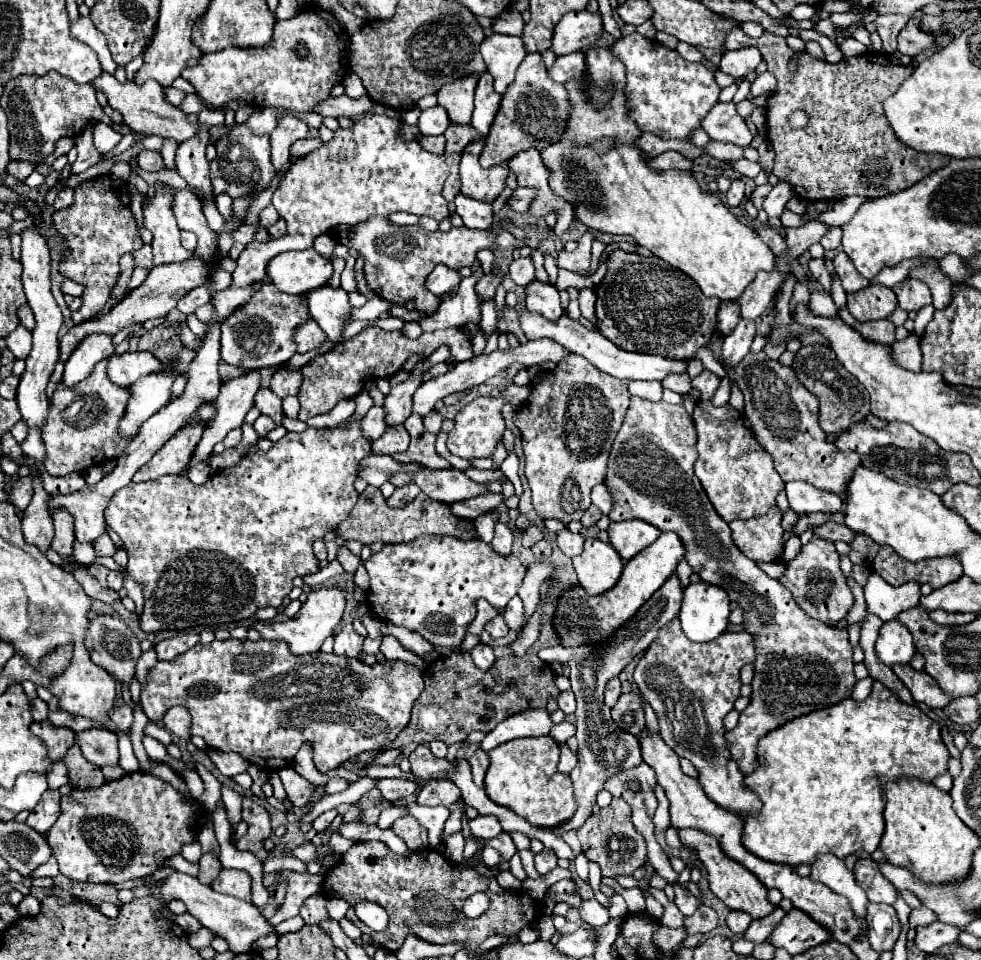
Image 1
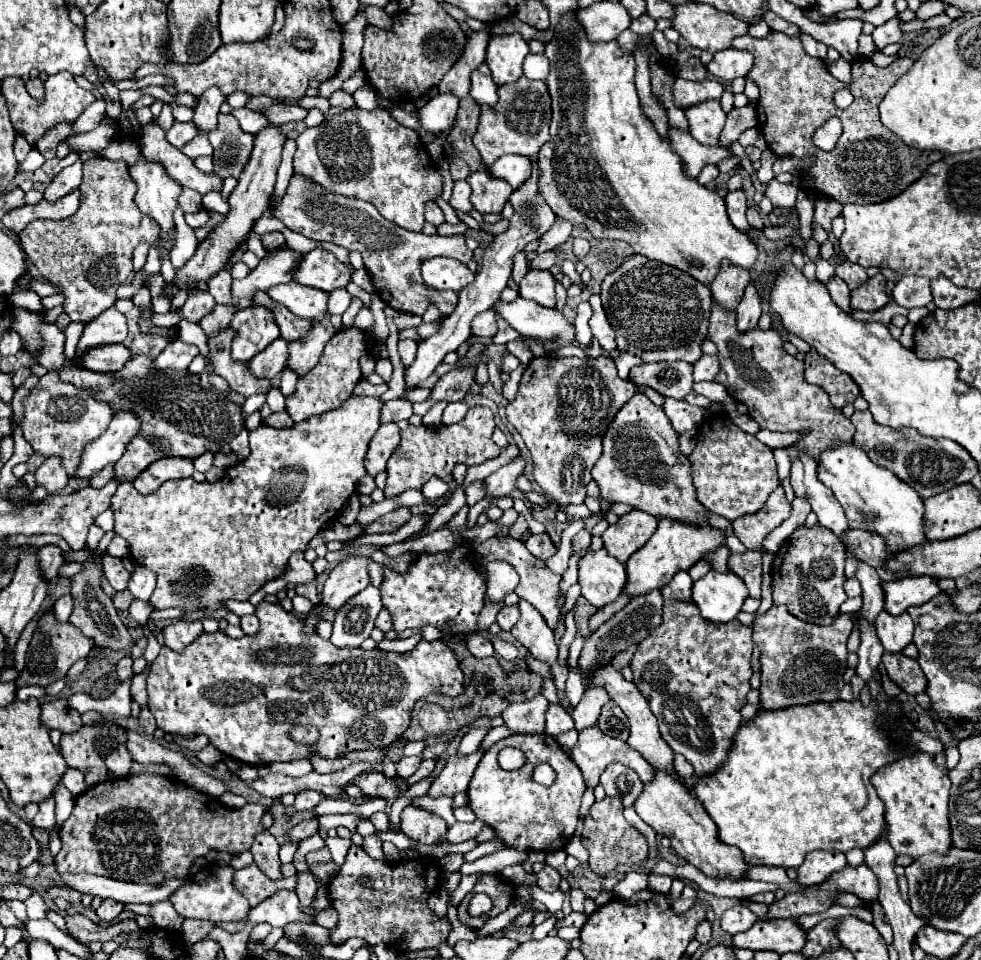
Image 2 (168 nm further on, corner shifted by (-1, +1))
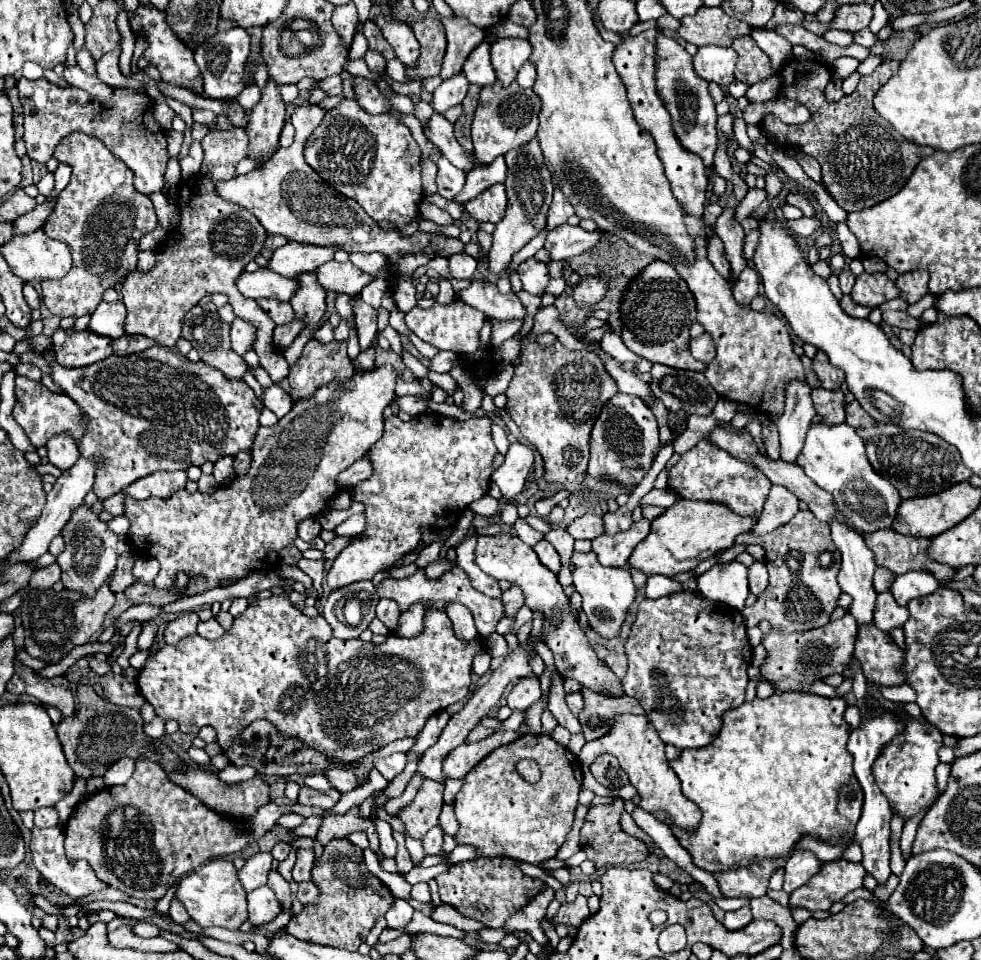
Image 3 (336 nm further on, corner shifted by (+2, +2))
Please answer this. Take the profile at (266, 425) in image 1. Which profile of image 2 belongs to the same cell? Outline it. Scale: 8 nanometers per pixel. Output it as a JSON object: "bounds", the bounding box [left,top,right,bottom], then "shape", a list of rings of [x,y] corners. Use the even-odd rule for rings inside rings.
{"bounds":[266,410,292,428],"shape":[[[282,410],[282,412],[274,412],[272,416],[268,416],[266,424],[272,426],[272,428],[290,428],[292,426],[292,418],[288,416],[286,410]]]}

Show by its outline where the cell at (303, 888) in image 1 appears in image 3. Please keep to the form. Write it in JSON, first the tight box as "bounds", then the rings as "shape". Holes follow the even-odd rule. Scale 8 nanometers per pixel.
{"bounds":[239,853,273,893],"shape":[[[257,853],[245,861],[243,869],[239,871],[239,881],[247,893],[257,887],[263,887],[267,883],[267,873],[269,873],[271,861],[273,861],[273,857],[269,853]]]}

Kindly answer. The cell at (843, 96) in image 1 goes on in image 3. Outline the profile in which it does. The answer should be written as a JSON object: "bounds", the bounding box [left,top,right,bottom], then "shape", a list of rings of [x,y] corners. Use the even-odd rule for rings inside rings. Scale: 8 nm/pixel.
{"bounds":[731,35,935,213],"shape":[[[745,35],[737,37],[731,45],[739,53],[739,61],[735,67],[735,79],[753,85],[757,81],[769,79],[771,75],[777,75],[781,79],[781,89],[779,95],[787,99],[795,99],[803,103],[811,111],[811,119],[803,125],[787,125],[775,115],[765,115],[761,121],[761,129],[767,135],[767,139],[783,149],[795,147],[811,157],[815,157],[823,169],[823,185],[825,189],[833,195],[837,205],[845,209],[847,213],[851,211],[861,211],[867,207],[873,207],[895,193],[901,191],[901,187],[907,183],[911,173],[915,171],[917,163],[923,157],[929,157],[935,149],[931,147],[919,147],[901,137],[883,117],[879,117],[873,109],[873,95],[893,73],[899,69],[899,61],[883,61],[877,71],[871,75],[861,77],[857,89],[843,97],[837,103],[829,103],[825,99],[825,85],[829,79],[827,65],[819,63],[817,59],[807,59],[799,61],[791,57],[779,71],[773,69],[771,59],[757,47],[757,43]]]}

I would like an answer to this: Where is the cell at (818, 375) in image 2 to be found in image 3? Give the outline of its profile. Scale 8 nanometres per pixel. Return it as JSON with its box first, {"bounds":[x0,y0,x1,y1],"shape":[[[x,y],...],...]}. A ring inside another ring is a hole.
{"bounds":[813,351,845,391],"shape":[[[817,351],[817,355],[813,357],[813,371],[821,381],[821,387],[829,389],[829,391],[837,391],[841,387],[841,383],[845,381],[845,373],[837,367],[833,367],[829,363],[829,359],[825,357],[825,353]]]}

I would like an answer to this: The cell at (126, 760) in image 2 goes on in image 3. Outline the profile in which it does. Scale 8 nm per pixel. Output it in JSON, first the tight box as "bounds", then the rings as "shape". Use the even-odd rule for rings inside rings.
{"bounds":[103,757,135,787],"shape":[[[125,757],[125,759],[121,759],[121,761],[115,761],[115,763],[109,767],[109,771],[103,775],[105,785],[107,785],[107,787],[113,787],[113,785],[123,785],[123,783],[127,783],[129,777],[133,775],[133,769],[135,769],[135,761],[129,759],[129,757]]]}

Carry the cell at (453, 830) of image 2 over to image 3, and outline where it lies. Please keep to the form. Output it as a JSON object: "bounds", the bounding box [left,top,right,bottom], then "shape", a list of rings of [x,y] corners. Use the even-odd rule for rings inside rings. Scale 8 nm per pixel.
{"bounds":[423,825,445,855],"shape":[[[441,825],[429,829],[429,833],[423,837],[423,847],[425,847],[425,853],[427,855],[437,855],[443,851],[443,837],[445,837],[445,831]]]}

